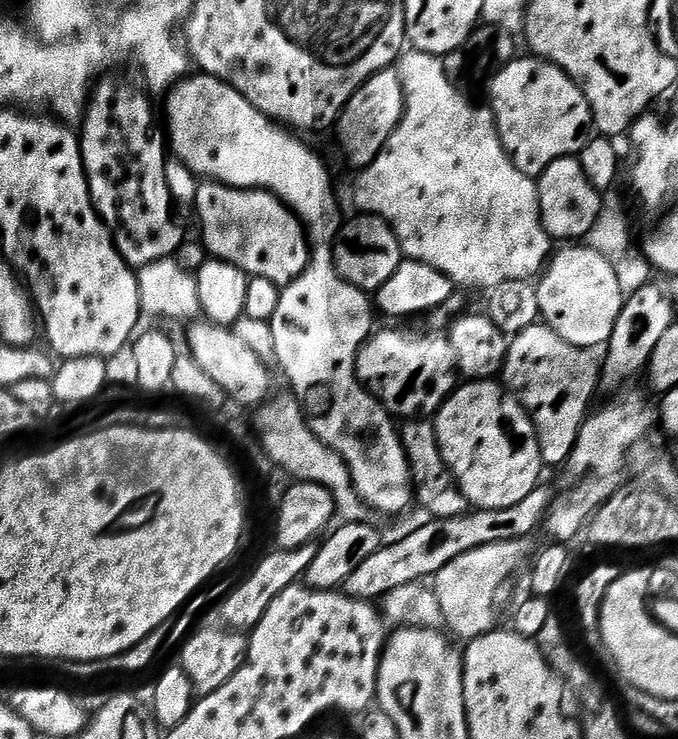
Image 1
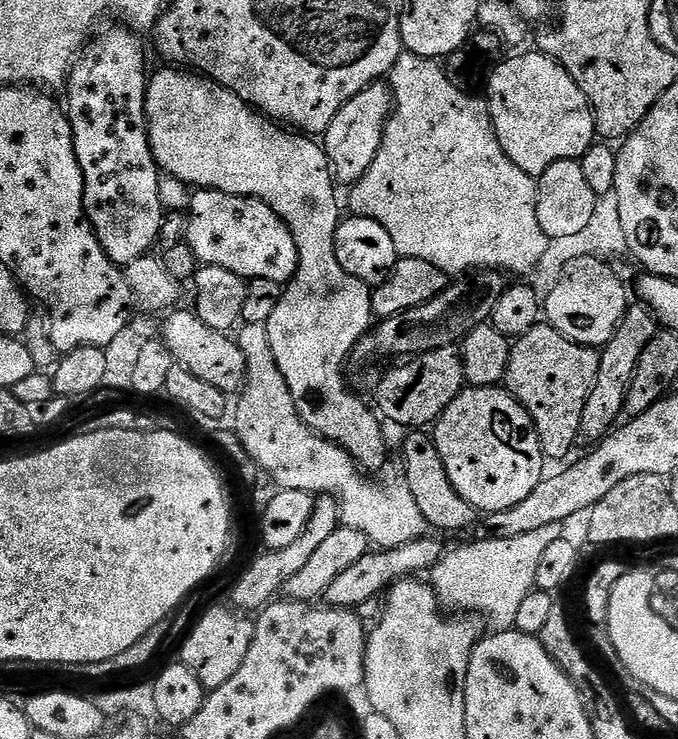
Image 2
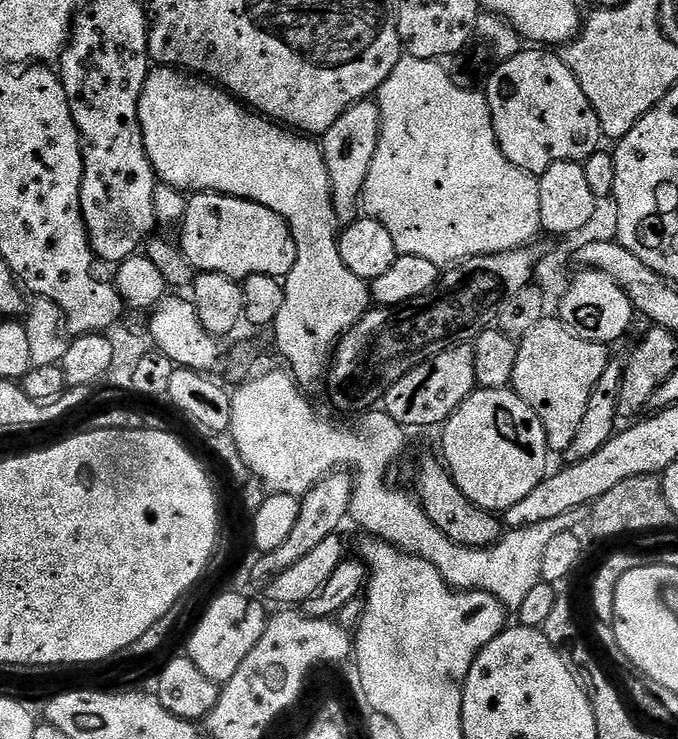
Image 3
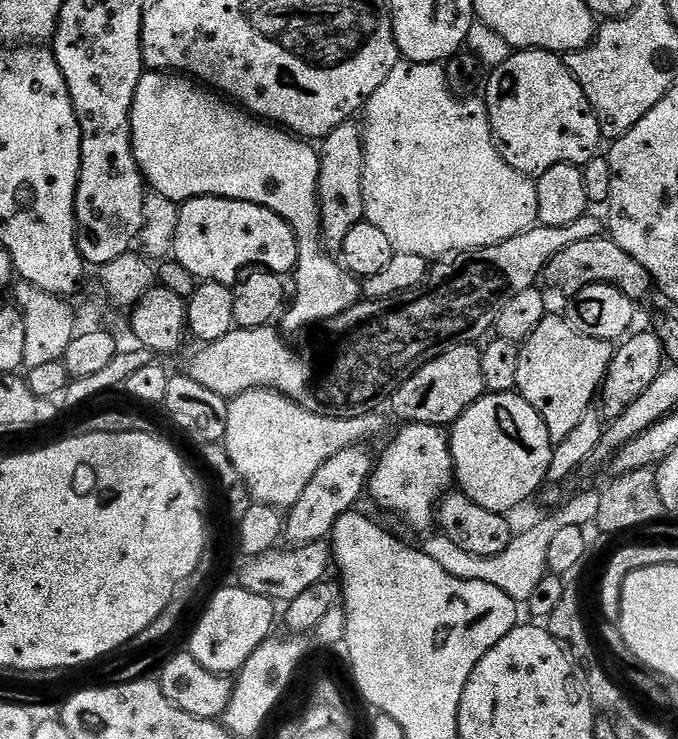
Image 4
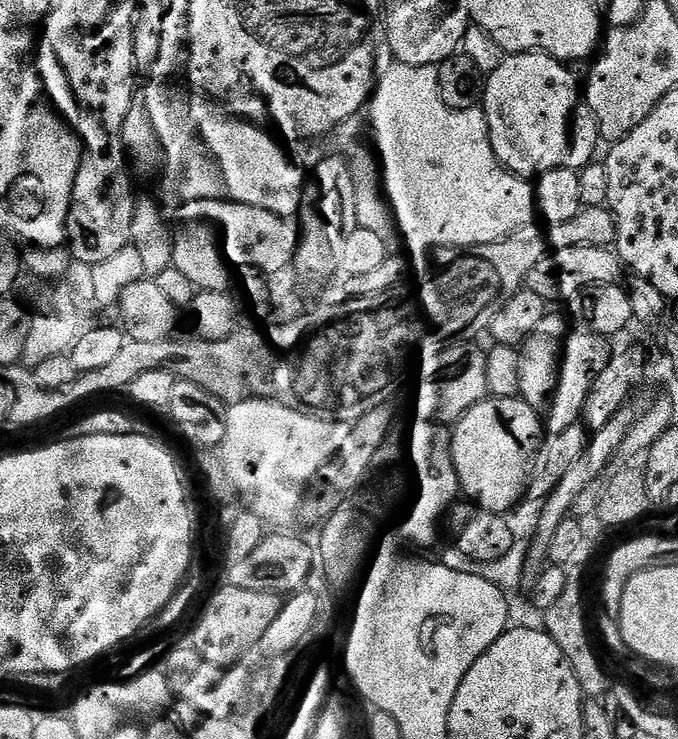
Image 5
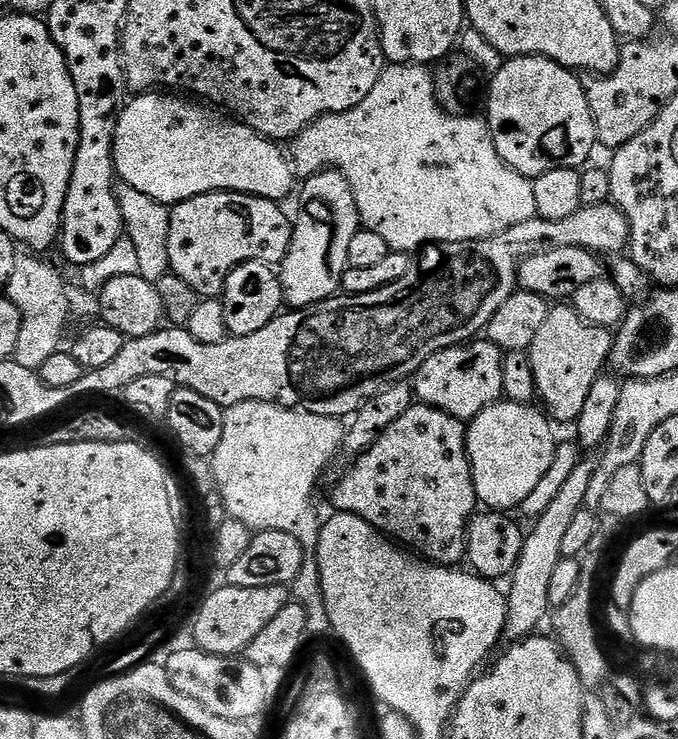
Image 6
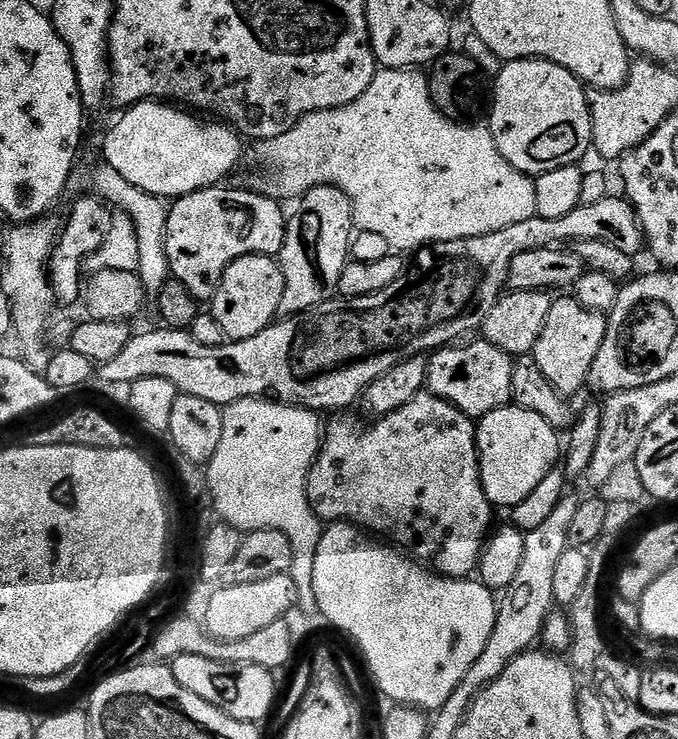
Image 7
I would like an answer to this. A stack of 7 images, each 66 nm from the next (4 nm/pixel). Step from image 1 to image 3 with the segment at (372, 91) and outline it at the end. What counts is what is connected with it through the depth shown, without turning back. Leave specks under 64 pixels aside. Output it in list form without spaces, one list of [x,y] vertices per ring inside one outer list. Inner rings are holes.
[[[372,98],[360,100],[347,108],[342,118],[338,118],[338,122],[334,122],[334,126],[330,126],[330,130],[323,133],[322,151],[330,178],[332,206],[341,225],[349,225],[361,215],[360,195],[364,189],[366,174],[370,174],[370,162],[374,162],[378,137],[380,137],[380,106]]]

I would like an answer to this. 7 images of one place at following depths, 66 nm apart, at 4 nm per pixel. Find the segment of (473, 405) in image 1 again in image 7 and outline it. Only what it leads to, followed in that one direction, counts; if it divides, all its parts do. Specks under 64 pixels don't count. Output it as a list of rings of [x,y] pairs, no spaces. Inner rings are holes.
[[[509,406],[479,417],[476,424],[476,449],[480,455],[480,477],[486,498],[493,506],[504,510],[518,506],[518,502],[527,498],[538,487],[538,482],[542,482],[542,478],[546,478],[546,474],[557,467],[562,456],[562,440],[556,436],[559,436],[557,429],[552,428],[550,422],[542,418],[542,414],[534,414],[534,410]]]

